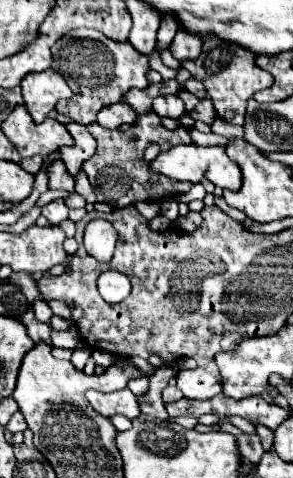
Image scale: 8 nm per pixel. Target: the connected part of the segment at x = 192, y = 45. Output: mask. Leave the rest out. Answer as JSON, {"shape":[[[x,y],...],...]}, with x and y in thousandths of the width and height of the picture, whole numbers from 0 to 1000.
{"shape":[[[611,61],[590,90],[577,94],[577,103],[584,103],[597,123],[631,128],[631,123],[659,123],[666,115],[679,115],[686,94],[693,94],[693,82],[679,73],[659,73],[659,69],[631,65],[631,61]]]}

